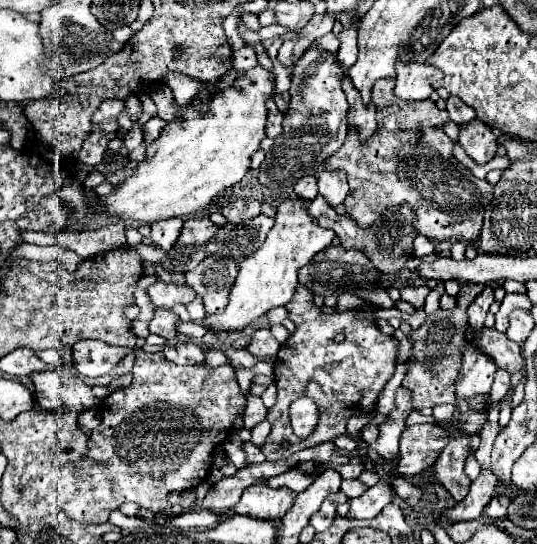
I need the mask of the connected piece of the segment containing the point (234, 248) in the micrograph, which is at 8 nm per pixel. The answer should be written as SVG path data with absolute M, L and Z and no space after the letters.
M263 213L245 221L243 225L225 223L219 227L219 237L207 245L207 257L233 257L233 261L239 265L255 249L259 249L259 245L263 245L271 227L273 219Z

